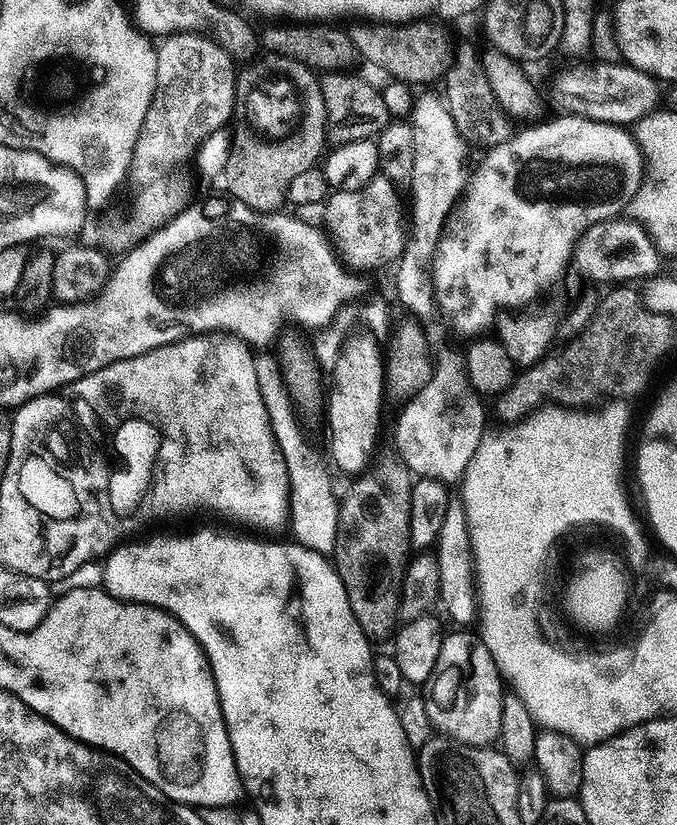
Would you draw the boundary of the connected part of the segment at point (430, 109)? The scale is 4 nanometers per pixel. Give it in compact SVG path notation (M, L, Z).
M420 96L412 108L410 125L414 140L414 174L410 185L410 235L404 241L404 252L394 265L396 290L407 311L417 318L433 315L434 297L429 265L440 237L444 235L444 224L452 209L464 194L470 175L468 151L470 145L461 134L447 103L436 96Z

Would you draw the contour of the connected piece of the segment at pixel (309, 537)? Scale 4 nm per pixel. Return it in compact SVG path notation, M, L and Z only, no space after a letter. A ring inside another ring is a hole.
M260 356L256 359L256 369L258 370L258 390L262 390L262 402L266 402L266 410L270 418L272 433L280 446L280 453L286 462L288 470L288 481L292 486L290 497L290 529L294 535L295 543L306 546L315 552L332 554L336 548L336 535L339 530L339 510L340 506L337 497L332 497L328 493L328 480L324 477L324 472L316 462L316 456L308 449L308 444L304 441L304 436L300 433L301 421L294 411L294 405L288 397L288 388L284 385L284 375L280 373L280 362L275 356Z

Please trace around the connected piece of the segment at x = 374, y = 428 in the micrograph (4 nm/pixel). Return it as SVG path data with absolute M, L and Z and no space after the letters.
M349 335L340 348L340 355L330 371L330 380L336 383L336 392L329 391L326 396L326 417L328 428L332 431L332 460L344 472L360 474L369 467L378 447L380 434L380 411L385 411L384 402L384 357L382 344L376 336Z

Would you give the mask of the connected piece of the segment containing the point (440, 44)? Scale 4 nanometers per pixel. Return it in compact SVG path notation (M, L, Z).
M366 22L360 26L362 28L351 29L350 35L354 46L360 52L361 61L369 60L374 67L381 68L386 75L393 76L394 79L401 80L404 84L428 84L431 80L439 81L454 63L454 44L452 46L447 30L439 26L444 27L436 22L387 25Z

